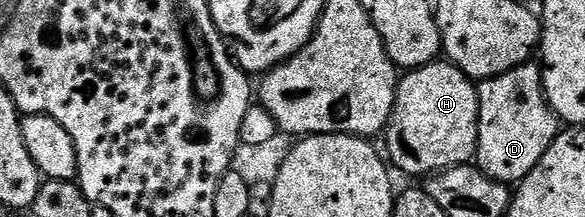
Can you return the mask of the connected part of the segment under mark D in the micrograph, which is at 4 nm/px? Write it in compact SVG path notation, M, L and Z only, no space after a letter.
M536 61L524 62L511 72L486 78L477 86L479 136L476 165L489 178L506 184L520 184L543 160L557 138L559 119L545 98L545 75Z

